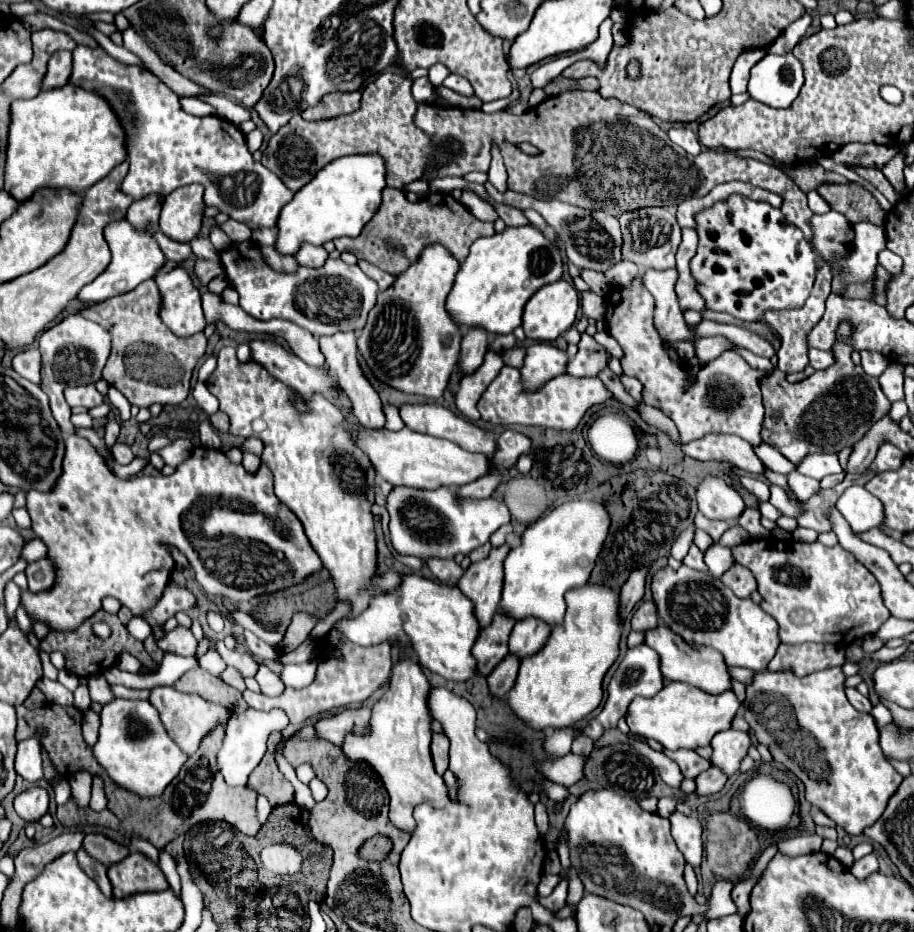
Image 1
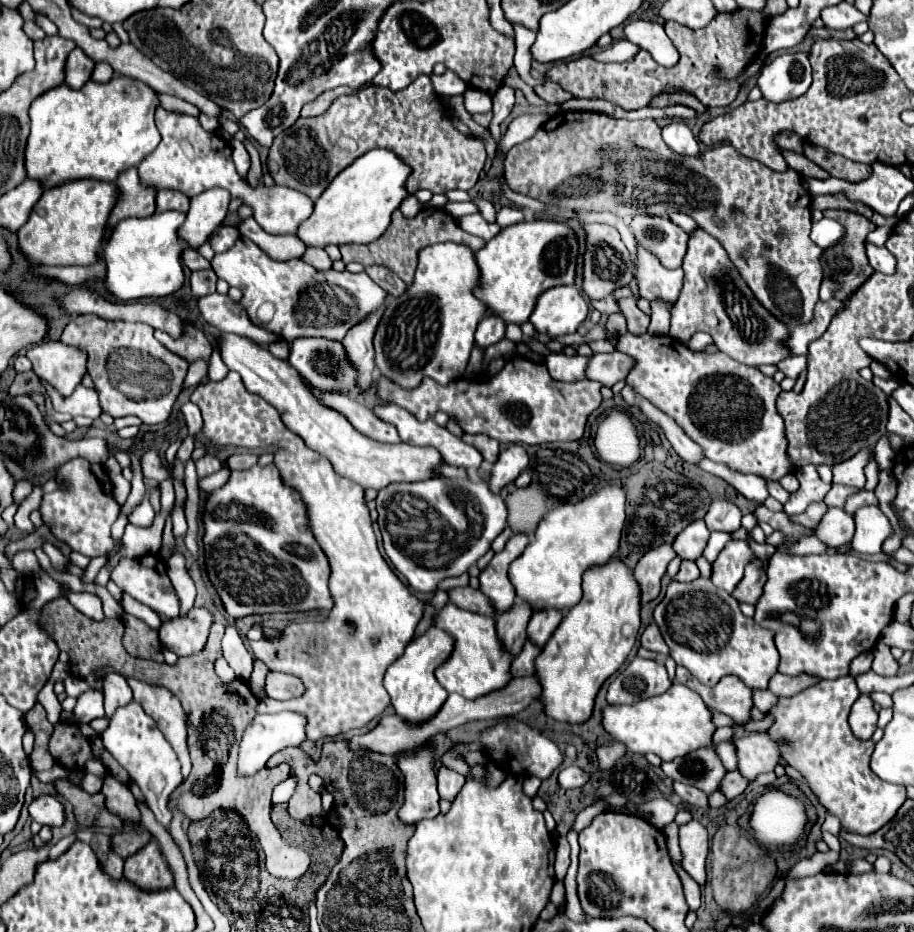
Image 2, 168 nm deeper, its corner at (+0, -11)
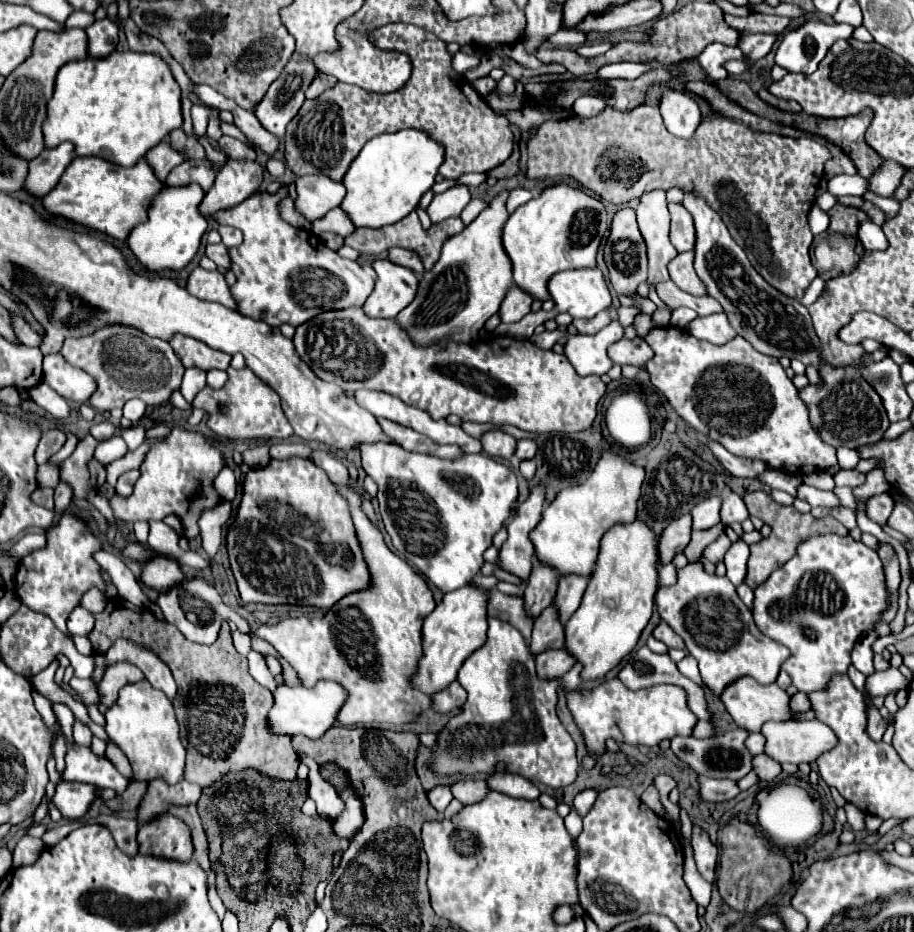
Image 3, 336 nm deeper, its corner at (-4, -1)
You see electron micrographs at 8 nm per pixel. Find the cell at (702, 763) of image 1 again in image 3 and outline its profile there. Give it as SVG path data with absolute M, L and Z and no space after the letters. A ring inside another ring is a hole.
M735 729L729 731L721 737L709 737L709 739L695 739L695 737L673 737L671 739L671 749L675 751L675 755L685 761L691 769L695 769L699 775L705 777L715 777L715 779L743 779L751 769L753 769L753 755L749 753L749 749L745 747L745 739L747 739L749 731L745 729Z

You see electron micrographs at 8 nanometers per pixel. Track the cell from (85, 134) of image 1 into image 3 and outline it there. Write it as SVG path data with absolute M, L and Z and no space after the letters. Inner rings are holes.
M113 51L107 57L85 57L77 61L69 61L61 67L55 93L49 101L49 113L43 125L45 147L57 147L61 141L75 143L75 153L79 157L97 155L111 163L131 167L143 157L153 145L159 145L165 135L183 125L181 115L181 89L161 55L153 53L135 53Z

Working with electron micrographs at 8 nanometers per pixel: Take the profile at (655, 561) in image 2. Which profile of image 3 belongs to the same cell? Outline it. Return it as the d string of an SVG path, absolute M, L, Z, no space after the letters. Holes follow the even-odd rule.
M685 513L685 517L677 517L667 525L667 529L659 539L661 563L669 563L675 557L675 553L681 553L687 547L689 539L691 539L691 515Z

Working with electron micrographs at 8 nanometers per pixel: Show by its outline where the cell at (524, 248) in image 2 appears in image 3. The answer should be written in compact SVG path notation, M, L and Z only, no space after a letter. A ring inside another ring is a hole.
M565 183L551 185L529 203L511 213L503 227L503 245L513 261L515 283L535 299L549 299L547 281L551 275L567 269L585 269L597 265L601 239L609 235L611 219L605 205L593 195L573 189Z

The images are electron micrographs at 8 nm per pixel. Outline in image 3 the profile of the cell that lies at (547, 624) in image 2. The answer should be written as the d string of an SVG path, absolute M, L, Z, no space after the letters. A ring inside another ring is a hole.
M569 575L569 577L561 577L559 581L559 589L557 589L557 597L555 597L555 605L559 609L559 619L561 623L567 623L571 619L571 615L577 611L583 593L589 585L589 577L577 577L577 575Z

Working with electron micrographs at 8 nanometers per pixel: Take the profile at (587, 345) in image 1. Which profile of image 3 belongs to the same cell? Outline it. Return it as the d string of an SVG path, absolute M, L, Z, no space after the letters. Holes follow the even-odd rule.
M643 337L621 339L609 347L609 357L613 357L613 363L619 365L645 367L645 363L653 357L653 349L647 345Z

